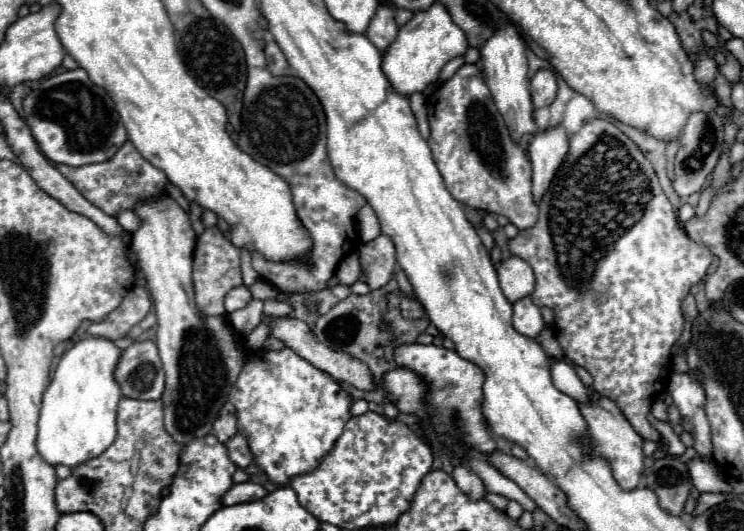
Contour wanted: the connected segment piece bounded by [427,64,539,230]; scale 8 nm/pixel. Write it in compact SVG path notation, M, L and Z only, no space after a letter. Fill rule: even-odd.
M463 64L453 78L441 84L437 92L427 98L427 114L431 126L429 146L435 158L435 164L447 184L447 190L459 202L493 214L507 216L519 230L525 230L537 222L539 206L533 198L533 182L531 182L531 162L527 160L523 148L515 144L507 132L507 126L493 102L493 96L483 80L481 70L475 64Z

